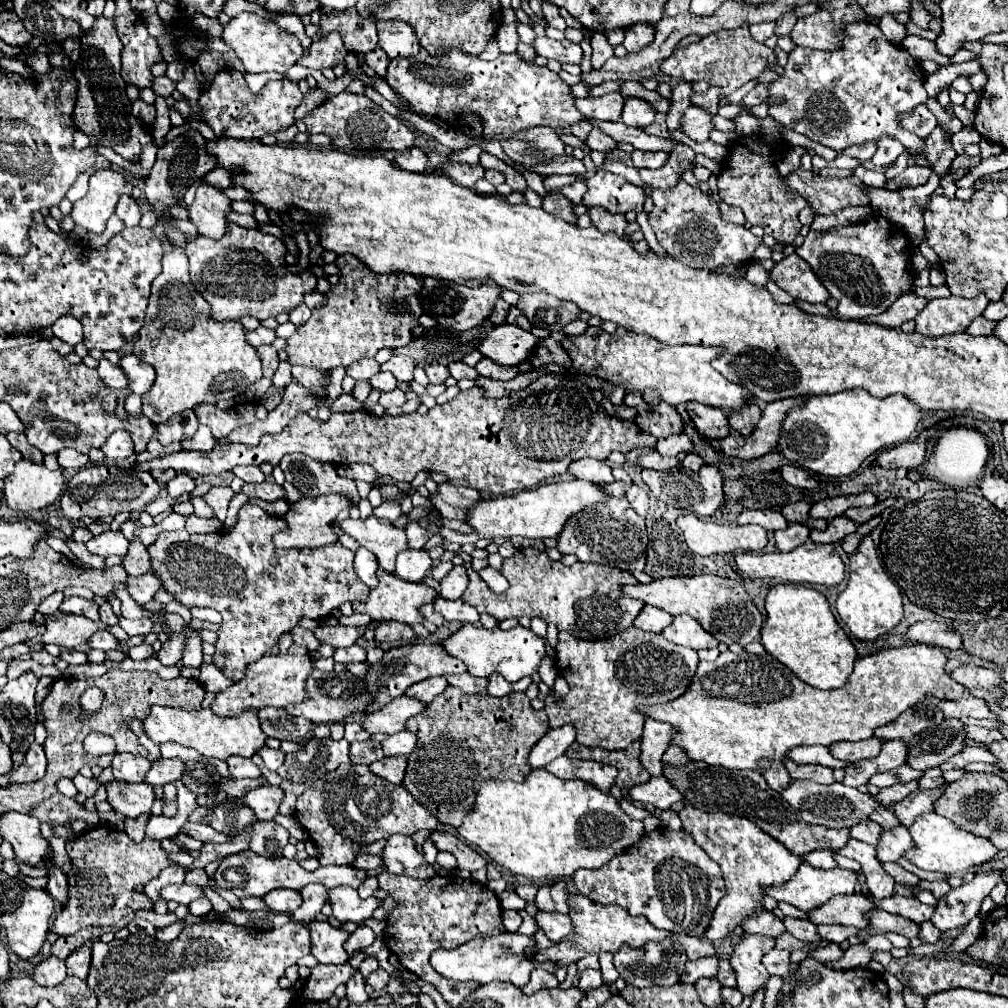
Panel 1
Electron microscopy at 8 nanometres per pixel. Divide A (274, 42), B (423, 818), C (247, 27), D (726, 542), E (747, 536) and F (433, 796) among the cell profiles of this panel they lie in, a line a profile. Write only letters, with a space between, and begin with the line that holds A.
A C
B
D E
F

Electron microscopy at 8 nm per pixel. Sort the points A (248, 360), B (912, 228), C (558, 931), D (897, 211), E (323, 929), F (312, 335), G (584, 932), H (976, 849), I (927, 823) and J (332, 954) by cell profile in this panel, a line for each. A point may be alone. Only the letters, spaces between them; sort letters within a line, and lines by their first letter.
A
B D
C
E J
F
G
H I

